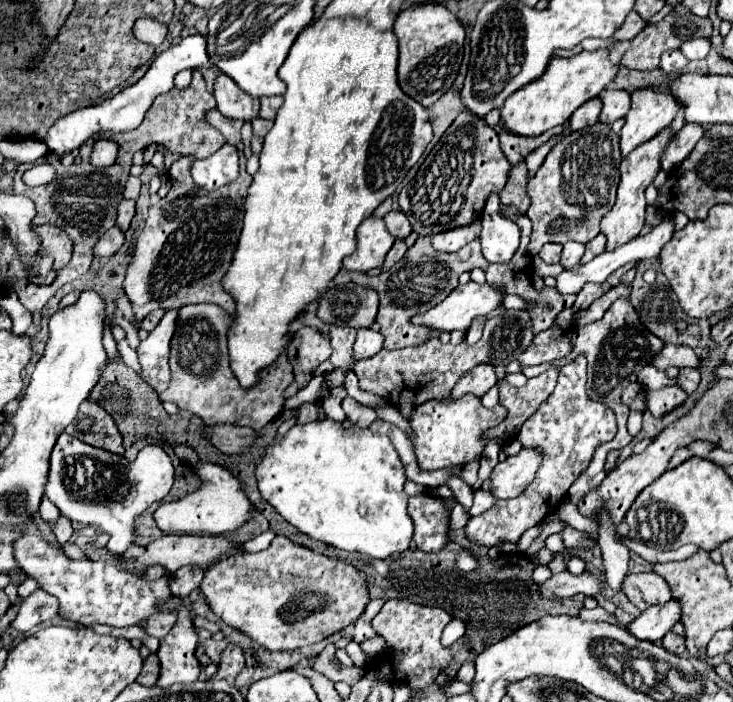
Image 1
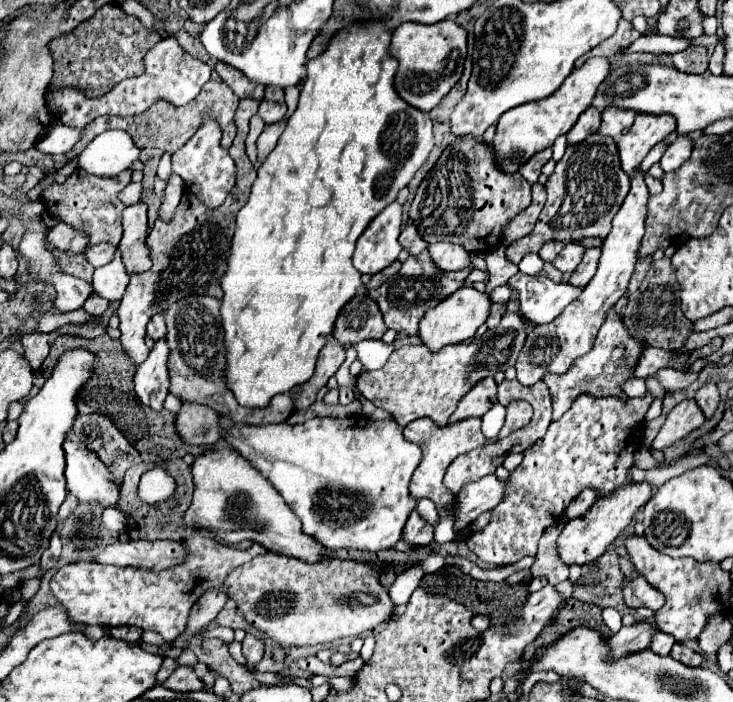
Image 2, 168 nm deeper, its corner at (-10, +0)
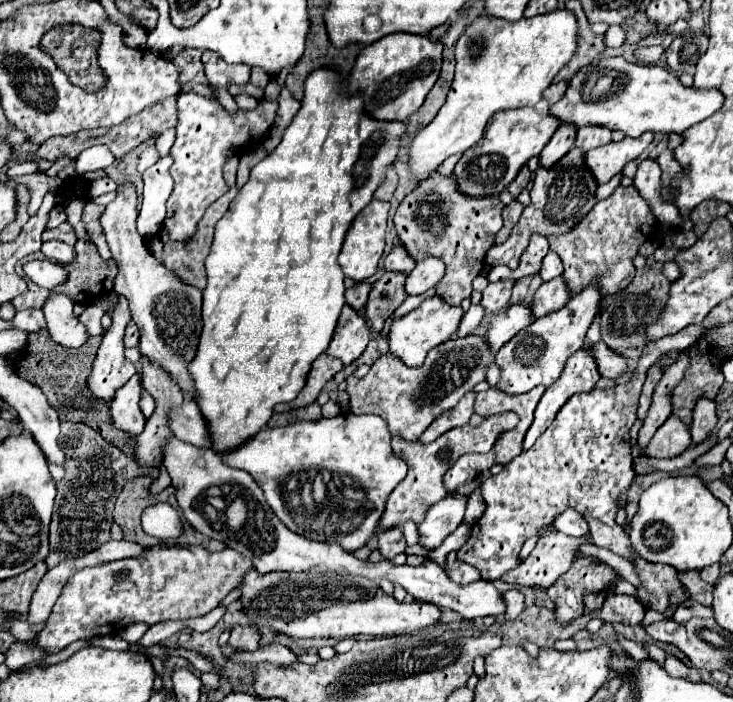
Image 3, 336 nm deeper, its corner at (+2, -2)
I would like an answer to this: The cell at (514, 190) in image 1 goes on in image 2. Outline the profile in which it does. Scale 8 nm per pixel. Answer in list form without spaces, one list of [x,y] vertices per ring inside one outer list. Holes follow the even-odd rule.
[[[534,184],[532,186],[532,202],[530,202],[530,206],[524,212],[520,212],[504,228],[504,236],[502,236],[504,244],[510,244],[510,242],[514,242],[518,238],[524,238],[528,232],[532,232],[542,208],[544,208],[544,202],[546,202],[546,188],[542,184]]]

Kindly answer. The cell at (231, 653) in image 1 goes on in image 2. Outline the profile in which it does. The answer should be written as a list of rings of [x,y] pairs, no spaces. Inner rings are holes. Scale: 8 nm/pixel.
[[[246,634],[246,638],[242,640],[242,652],[248,660],[248,666],[254,668],[258,664],[258,660],[262,658],[262,652],[264,652],[264,642],[252,634]]]

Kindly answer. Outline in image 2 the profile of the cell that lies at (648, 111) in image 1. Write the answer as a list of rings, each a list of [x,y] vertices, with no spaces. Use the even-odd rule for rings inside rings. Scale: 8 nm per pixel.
[[[638,114],[632,128],[628,130],[628,134],[622,134],[616,140],[618,156],[620,156],[620,168],[624,172],[634,170],[642,162],[642,158],[674,130],[676,130],[674,116]]]

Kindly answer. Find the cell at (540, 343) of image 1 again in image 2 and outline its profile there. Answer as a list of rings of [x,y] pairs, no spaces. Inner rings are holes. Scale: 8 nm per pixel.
[[[638,174],[632,180],[632,188],[620,206],[618,214],[612,220],[612,232],[606,236],[606,244],[602,246],[602,256],[594,278],[588,282],[584,292],[564,308],[564,312],[552,320],[550,324],[536,326],[528,330],[524,348],[518,356],[516,370],[518,382],[524,386],[532,386],[540,382],[546,374],[564,374],[572,366],[572,362],[584,356],[594,346],[594,338],[602,328],[608,310],[620,300],[626,292],[628,280],[634,272],[636,264],[636,250],[640,248],[640,240],[644,236],[644,218],[646,218],[646,202],[648,202],[648,188],[644,184],[644,174]]]

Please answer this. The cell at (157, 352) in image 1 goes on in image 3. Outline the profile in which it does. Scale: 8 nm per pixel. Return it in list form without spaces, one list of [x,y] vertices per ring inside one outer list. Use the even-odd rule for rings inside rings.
[[[138,372],[120,390],[116,390],[114,402],[110,406],[112,422],[120,430],[124,430],[132,436],[138,436],[144,430],[144,424],[146,424],[146,418],[140,410],[142,390],[144,388],[142,388],[142,382],[140,382],[140,372]]]

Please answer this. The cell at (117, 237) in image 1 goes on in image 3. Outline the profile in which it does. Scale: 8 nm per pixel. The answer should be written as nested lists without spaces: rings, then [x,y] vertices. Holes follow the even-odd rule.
[[[48,240],[42,244],[42,252],[46,258],[50,260],[56,260],[60,264],[70,264],[76,260],[76,252],[72,246],[64,244],[64,242],[58,242],[58,240]]]

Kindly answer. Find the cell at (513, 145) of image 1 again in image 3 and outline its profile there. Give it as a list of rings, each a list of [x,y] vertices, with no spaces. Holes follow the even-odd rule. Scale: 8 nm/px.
[[[522,166],[522,168],[520,168],[520,174],[518,174],[518,176],[514,178],[514,182],[508,186],[508,192],[510,192],[512,196],[518,196],[518,194],[528,186],[530,176],[532,176],[532,172],[528,170],[528,166]]]

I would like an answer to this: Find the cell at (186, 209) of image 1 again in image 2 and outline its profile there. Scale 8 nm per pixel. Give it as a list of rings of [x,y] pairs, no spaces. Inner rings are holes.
[[[242,98],[240,106],[236,110],[238,132],[228,150],[236,162],[236,186],[228,194],[226,204],[222,204],[216,210],[208,210],[198,198],[186,194],[186,196],[182,196],[182,202],[176,210],[172,222],[166,224],[166,222],[158,220],[148,234],[146,244],[150,246],[150,258],[154,260],[154,266],[144,274],[130,276],[130,284],[128,284],[126,294],[118,308],[120,334],[122,334],[120,342],[122,342],[122,348],[128,356],[128,360],[132,360],[134,366],[140,366],[148,356],[148,348],[144,344],[144,334],[146,334],[146,324],[150,322],[150,318],[156,312],[162,312],[172,302],[176,302],[184,296],[190,296],[190,294],[206,294],[206,296],[222,298],[220,278],[224,276],[226,262],[220,262],[220,252],[224,252],[222,258],[228,256],[230,240],[234,234],[232,232],[234,218],[236,218],[238,210],[246,204],[252,182],[256,180],[256,170],[246,156],[244,140],[248,134],[248,120],[250,120],[250,116],[254,116],[258,112],[258,104],[260,104],[260,100]]]

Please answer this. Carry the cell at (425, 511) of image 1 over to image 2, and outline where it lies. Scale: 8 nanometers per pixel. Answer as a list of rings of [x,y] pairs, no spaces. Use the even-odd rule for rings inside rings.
[[[410,512],[408,516],[408,524],[404,526],[404,536],[402,540],[408,542],[410,546],[418,548],[418,546],[428,546],[432,542],[432,536],[434,536],[434,528],[428,526],[420,516],[418,512]]]

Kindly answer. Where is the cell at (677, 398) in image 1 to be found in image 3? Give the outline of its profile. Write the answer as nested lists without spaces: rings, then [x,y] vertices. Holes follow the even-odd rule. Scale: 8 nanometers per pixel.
[[[670,414],[670,418],[656,430],[648,446],[636,444],[632,448],[632,456],[652,456],[652,458],[674,458],[682,454],[688,446],[692,444],[690,440],[690,426],[678,418],[676,414]]]

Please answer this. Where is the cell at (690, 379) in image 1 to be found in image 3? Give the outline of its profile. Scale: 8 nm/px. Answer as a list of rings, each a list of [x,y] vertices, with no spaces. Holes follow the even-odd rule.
[[[698,398],[696,406],[692,410],[692,426],[690,426],[692,442],[694,444],[702,442],[714,426],[716,426],[716,404],[714,404],[714,400]]]

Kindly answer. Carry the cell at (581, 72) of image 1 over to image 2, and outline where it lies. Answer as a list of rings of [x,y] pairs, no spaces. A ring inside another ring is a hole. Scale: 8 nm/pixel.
[[[588,58],[586,64],[582,68],[576,68],[552,96],[540,102],[522,104],[520,108],[510,108],[510,112],[506,112],[498,120],[496,136],[492,142],[494,160],[502,168],[502,172],[518,172],[518,168],[536,152],[550,148],[558,136],[566,134],[576,124],[578,116],[592,104],[592,98],[596,96],[596,90],[604,82],[608,72],[610,62],[606,58]]]

